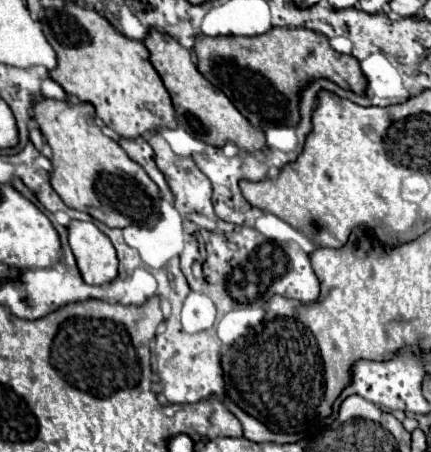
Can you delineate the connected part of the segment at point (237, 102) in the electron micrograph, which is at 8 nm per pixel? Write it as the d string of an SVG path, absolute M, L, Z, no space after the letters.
M272 27L254 37L198 35L194 39L194 53L198 71L214 83L254 127L294 127L300 119L298 91L318 77L326 77L358 95L366 91L366 79L358 59L334 51L324 35L304 27Z

